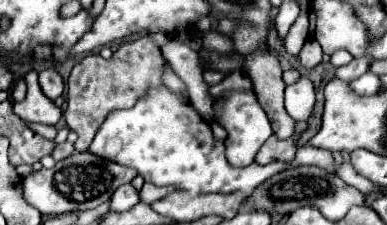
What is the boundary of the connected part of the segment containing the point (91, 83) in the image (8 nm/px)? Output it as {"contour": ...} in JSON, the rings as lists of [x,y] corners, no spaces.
{"contour":[[[141,36],[135,42],[121,44],[109,60],[101,58],[99,54],[91,54],[77,62],[69,74],[67,108],[63,112],[67,126],[79,136],[75,142],[75,150],[83,152],[89,148],[95,132],[111,110],[131,108],[149,86],[161,86],[161,70],[161,50],[149,36]]]}

